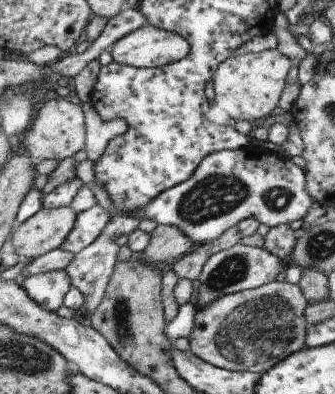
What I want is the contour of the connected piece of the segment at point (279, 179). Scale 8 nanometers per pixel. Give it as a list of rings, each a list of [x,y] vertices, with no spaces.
[[[250,145],[238,150],[219,150],[204,158],[186,182],[165,190],[147,207],[128,209],[112,202],[110,210],[96,204],[86,211],[80,211],[73,231],[61,249],[75,255],[88,248],[114,215],[136,216],[140,220],[150,218],[160,225],[178,226],[196,245],[220,238],[229,228],[250,217],[270,229],[284,223],[290,224],[304,218],[316,201],[307,191],[306,181],[304,168],[268,149]]]

